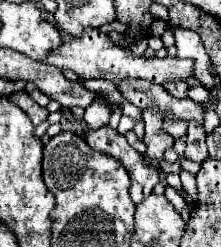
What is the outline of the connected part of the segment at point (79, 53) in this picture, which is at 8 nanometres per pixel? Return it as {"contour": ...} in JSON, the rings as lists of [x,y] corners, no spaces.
{"contour":[[[88,28],[84,32],[84,36],[80,36],[80,38],[62,42],[62,46],[52,50],[44,62],[54,64],[60,70],[72,70],[80,78],[106,78],[114,84],[118,84],[120,80],[128,80],[128,78],[144,78],[154,84],[164,84],[168,80],[190,80],[192,78],[192,60],[180,60],[180,58],[170,58],[170,56],[162,58],[162,60],[156,56],[154,58],[134,56],[134,54],[126,52],[124,48],[120,48],[118,44],[114,44],[104,32],[100,32],[96,28]]]}

